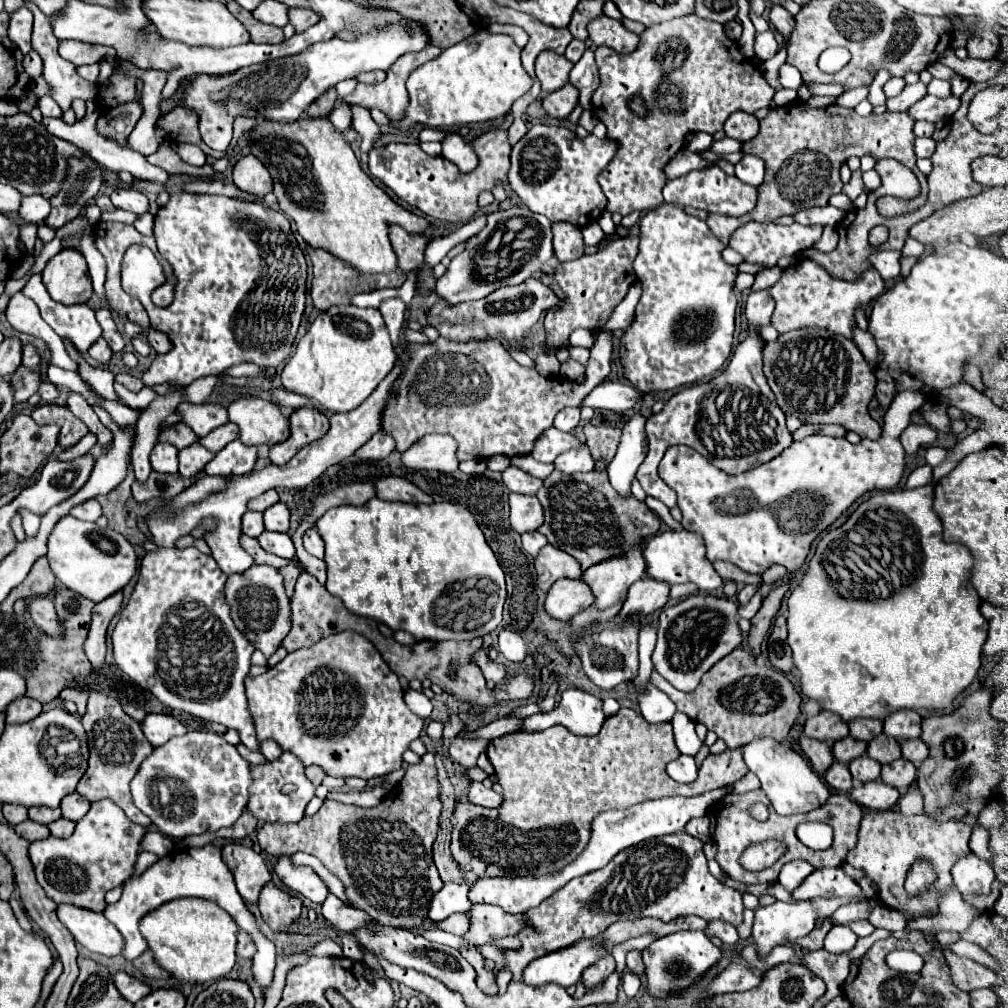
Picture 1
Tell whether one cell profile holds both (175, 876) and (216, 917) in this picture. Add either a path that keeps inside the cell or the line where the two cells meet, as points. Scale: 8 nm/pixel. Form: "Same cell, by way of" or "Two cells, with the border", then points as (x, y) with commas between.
Two cells, with the border (153, 910), (173, 899), (206, 899), (207, 901), (213, 901), (221, 909), (224, 909), (235, 922), (239, 931)

